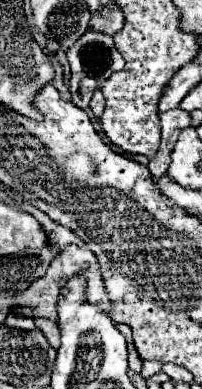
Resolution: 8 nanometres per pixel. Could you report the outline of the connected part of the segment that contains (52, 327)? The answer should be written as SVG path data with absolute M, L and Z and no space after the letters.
M36 319L36 327L44 333L44 337L48 339L48 343L58 349L60 347L60 327L56 321L50 319Z

